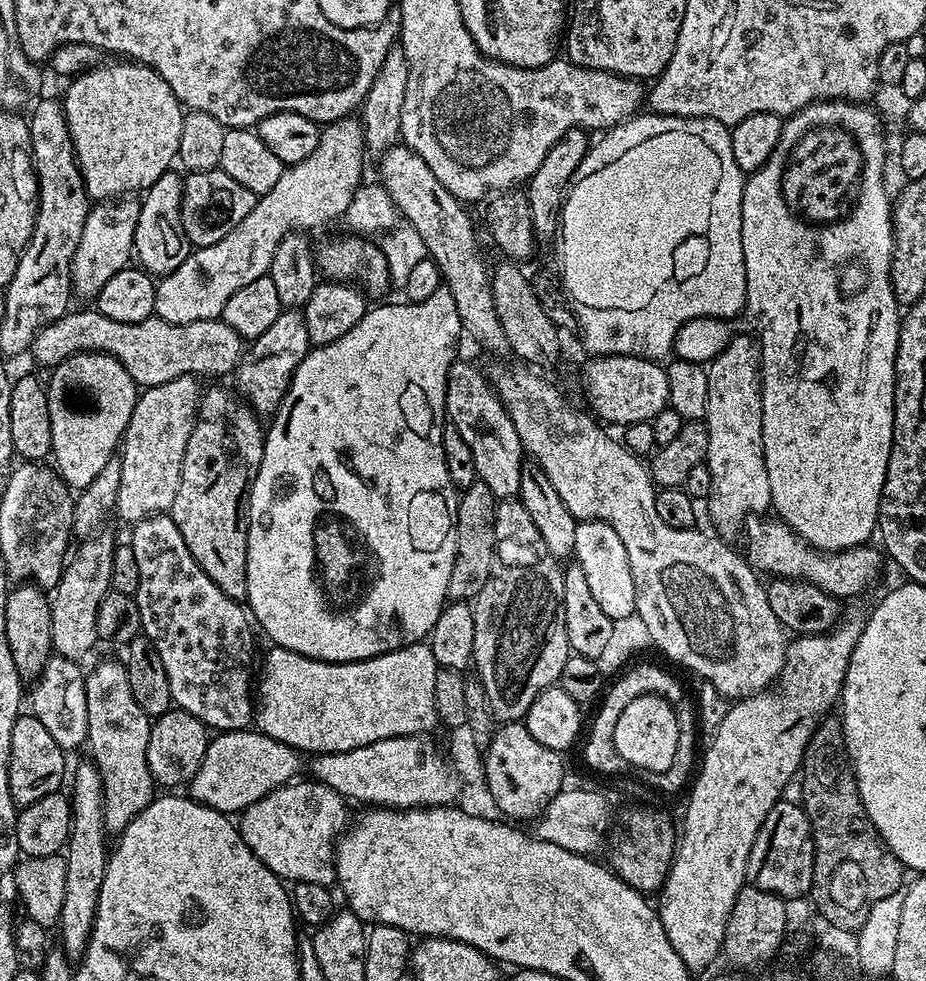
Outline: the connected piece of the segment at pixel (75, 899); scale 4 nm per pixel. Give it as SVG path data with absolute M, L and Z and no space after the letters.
M85 762L77 766L73 776L71 773L70 784L71 780L72 828L68 832L68 843L63 853L66 862L66 895L57 929L58 933L60 932L60 947L70 961L76 962L84 955L93 930L110 850L108 846L104 846L104 791L100 771L96 769L95 764Z

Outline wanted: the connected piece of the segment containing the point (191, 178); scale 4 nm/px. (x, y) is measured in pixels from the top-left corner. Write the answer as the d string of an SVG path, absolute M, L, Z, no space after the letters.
M211 168L205 172L188 172L184 176L184 192L180 203L178 223L188 240L196 248L210 246L225 238L251 212L257 197L250 190L238 186L230 174Z

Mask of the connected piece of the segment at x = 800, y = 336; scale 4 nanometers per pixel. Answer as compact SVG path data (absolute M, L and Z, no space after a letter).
M817 100L815 104L808 104L800 112L795 112L792 116L784 120L784 129L778 138L778 146L766 158L766 162L757 172L751 173L744 181L744 193L742 194L742 254L746 262L746 294L748 302L747 311L757 312L760 315L760 332L758 339L760 342L760 393L762 394L762 442L764 443L764 457L766 458L766 470L770 478L770 494L772 495L772 508L775 515L800 535L814 548L819 548L822 552L841 552L847 548L859 548L867 545L868 540L873 539L877 531L876 519L880 513L880 495L882 486L886 482L886 466L890 462L890 446L892 445L892 435L894 434L894 362L896 361L896 351L898 350L898 334L900 333L900 321L902 319L901 305L896 303L896 295L892 289L892 279L890 270L892 269L892 251L896 249L896 239L892 233L892 206L893 197L888 196L888 188L884 185L884 163L888 160L888 144L884 141L884 128L880 125L880 116L869 105L864 102L849 102L847 100Z

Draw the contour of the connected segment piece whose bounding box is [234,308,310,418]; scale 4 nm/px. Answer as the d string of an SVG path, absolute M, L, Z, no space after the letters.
M285 308L280 311L278 318L258 339L247 345L246 355L234 369L236 384L234 388L246 401L249 409L261 418L268 418L284 401L285 394L292 384L292 375L301 359L308 355L310 341L303 311L299 308Z

